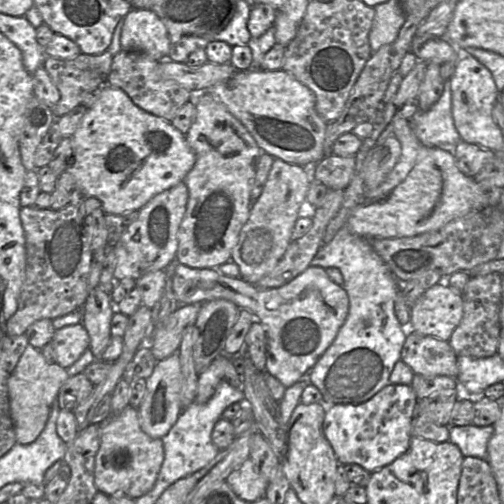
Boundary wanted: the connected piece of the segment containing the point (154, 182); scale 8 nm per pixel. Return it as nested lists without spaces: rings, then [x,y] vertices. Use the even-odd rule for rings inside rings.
[[[105,84],[94,105],[87,109],[71,136],[72,159],[67,170],[73,175],[84,197],[95,198],[105,214],[138,212],[157,194],[184,181],[196,162],[186,137],[171,122],[150,114],[133,103],[121,89]]]

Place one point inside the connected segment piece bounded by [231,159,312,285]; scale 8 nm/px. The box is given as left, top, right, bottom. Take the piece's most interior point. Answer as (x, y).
(264, 238)

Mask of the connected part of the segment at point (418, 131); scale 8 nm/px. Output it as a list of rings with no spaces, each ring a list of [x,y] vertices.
[[[449,79],[444,81],[444,89],[439,100],[427,111],[418,110],[409,120],[409,125],[419,141],[427,147],[437,147],[454,155],[456,146],[462,141],[457,132],[451,102],[451,86]]]

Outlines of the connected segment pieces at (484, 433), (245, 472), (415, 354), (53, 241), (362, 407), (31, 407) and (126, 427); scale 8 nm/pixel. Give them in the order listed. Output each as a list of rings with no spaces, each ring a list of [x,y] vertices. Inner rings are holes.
[[[473,424],[449,426],[449,442],[456,445],[464,457],[476,457],[487,460],[487,446],[494,433],[494,426],[477,427]]]
[[[246,459],[225,481],[235,494],[246,502],[255,502],[264,497],[268,484],[258,474],[251,459]]]
[[[408,331],[401,350],[403,361],[419,376],[449,376],[458,374],[457,355],[449,344],[432,336],[422,336]]]
[[[69,204],[60,210],[22,207],[20,219],[26,239],[25,280],[17,310],[6,323],[6,336],[25,334],[38,320],[54,320],[81,310],[88,297],[93,260],[88,227],[76,205]]]
[[[388,384],[364,403],[326,407],[323,434],[339,465],[357,464],[373,473],[403,455],[412,438],[412,415],[417,402],[418,399],[410,386]]]
[[[31,345],[26,347],[8,379],[10,415],[17,443],[26,445],[38,438],[46,425],[52,404],[68,377],[66,369],[57,363],[49,364],[41,350]]]
[[[128,405],[119,415],[111,416],[108,421],[101,425],[100,447],[95,456],[95,486],[98,491],[107,496],[125,495],[135,500],[153,488],[163,461],[164,449],[162,440],[152,438],[142,431],[138,409]]]

